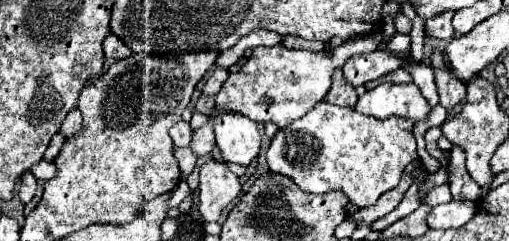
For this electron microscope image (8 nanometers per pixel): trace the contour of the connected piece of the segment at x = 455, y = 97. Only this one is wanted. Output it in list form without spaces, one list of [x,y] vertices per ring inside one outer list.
[[[439,51],[433,53],[433,71],[435,71],[441,105],[451,111],[455,105],[459,105],[463,101],[465,85],[459,83],[457,79],[451,79],[451,75],[447,75],[447,67],[443,67],[443,53],[439,53]]]

